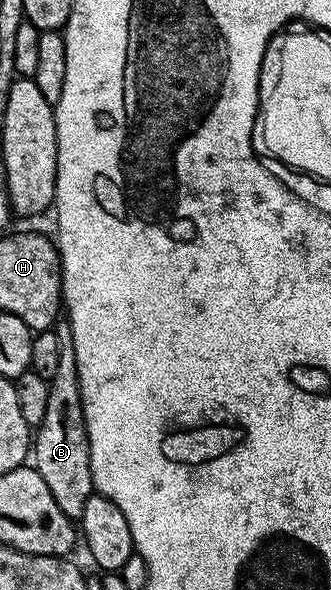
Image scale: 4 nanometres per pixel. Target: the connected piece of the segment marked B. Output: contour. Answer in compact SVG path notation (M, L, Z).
M66 320L57 321L54 329L62 356L48 383L46 417L34 430L34 469L42 476L42 480L46 480L46 488L50 488L50 496L54 496L58 508L62 508L68 518L79 520L82 508L86 508L86 500L94 492L90 472L90 444L86 436L84 401L78 384L78 360L74 356L72 329Z

